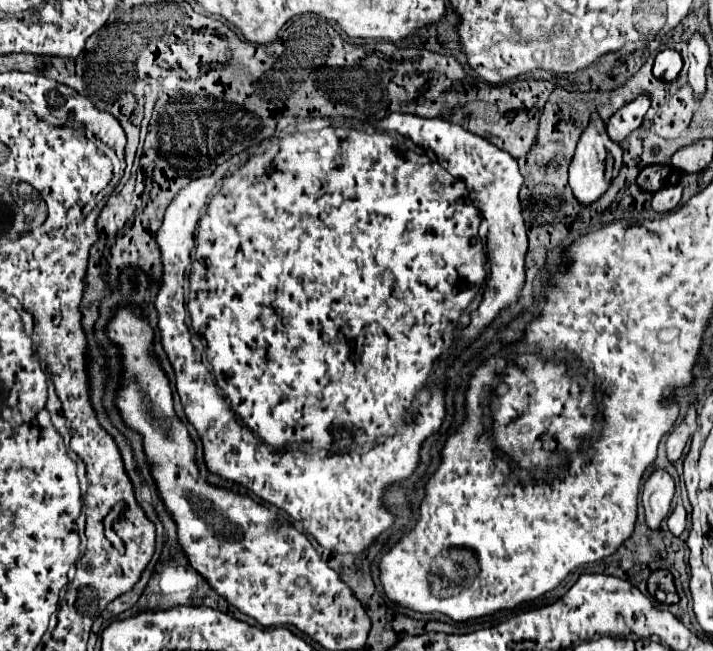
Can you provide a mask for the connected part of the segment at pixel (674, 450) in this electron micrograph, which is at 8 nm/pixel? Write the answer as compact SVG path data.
M689 405L687 407L687 413L685 417L681 419L681 423L673 429L673 433L667 437L667 457L671 463L675 463L681 453L683 453L683 447L687 443L687 439L691 437L691 433L697 429L697 421L695 421L695 407Z

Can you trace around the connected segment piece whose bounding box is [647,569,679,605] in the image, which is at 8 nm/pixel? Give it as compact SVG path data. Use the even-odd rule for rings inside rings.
M657 569L657 571L651 573L649 583L647 583L647 589L649 589L651 595L653 595L657 589L663 589L663 591L667 593L667 599L665 599L667 605L673 605L673 603L679 601L679 595L677 595L675 585L673 585L673 575L671 575L669 571L665 571L665 569Z

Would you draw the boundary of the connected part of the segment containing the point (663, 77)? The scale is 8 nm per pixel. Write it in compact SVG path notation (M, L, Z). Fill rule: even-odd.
M665 49L665 51L661 51L661 53L655 57L653 75L655 75L659 81L673 83L673 81L679 77L681 69L683 69L683 59L681 59L681 55L679 55L675 49Z

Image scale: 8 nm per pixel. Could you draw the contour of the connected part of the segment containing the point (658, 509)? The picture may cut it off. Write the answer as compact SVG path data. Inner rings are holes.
M653 469L643 485L643 507L645 519L651 529L657 529L659 523L667 517L671 509L671 499L675 493L675 481L667 469Z

